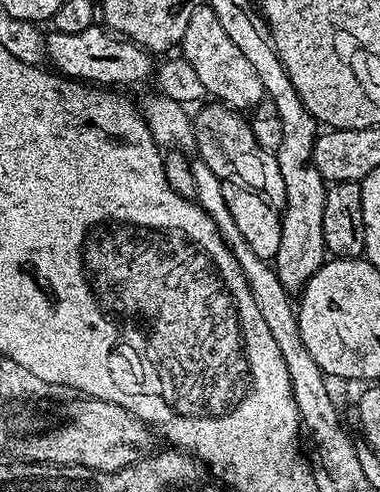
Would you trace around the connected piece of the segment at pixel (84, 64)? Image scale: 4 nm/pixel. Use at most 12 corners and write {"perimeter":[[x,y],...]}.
{"perimeter":[[98,25],[44,35],[54,71],[86,84],[137,82],[150,51]]}

